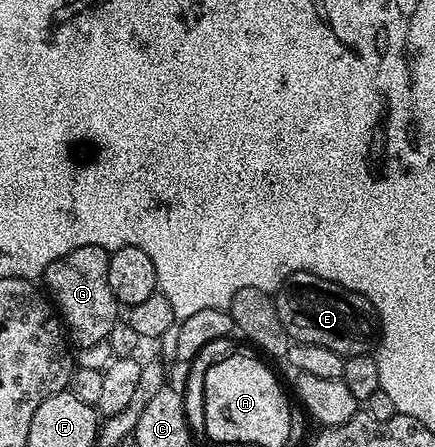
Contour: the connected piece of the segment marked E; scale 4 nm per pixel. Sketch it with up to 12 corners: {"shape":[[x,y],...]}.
{"shape":[[295,273],[277,288],[294,343],[370,354],[381,320],[369,298]]}

